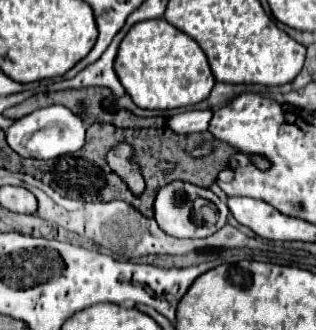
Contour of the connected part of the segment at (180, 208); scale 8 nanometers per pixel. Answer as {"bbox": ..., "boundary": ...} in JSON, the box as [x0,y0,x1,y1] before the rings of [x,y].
{"bbox":[154,181,230,237],"boundary":[[[174,181],[168,187],[162,187],[158,191],[156,201],[154,201],[154,213],[156,213],[154,217],[160,225],[160,229],[164,229],[172,237],[200,237],[198,225],[194,225],[190,221],[190,211],[194,207],[196,199],[208,199],[208,201],[216,203],[216,207],[220,209],[220,217],[218,217],[214,229],[222,229],[226,225],[226,219],[230,213],[226,203],[222,203],[210,189],[196,187],[196,185],[184,183],[184,181]]]}

